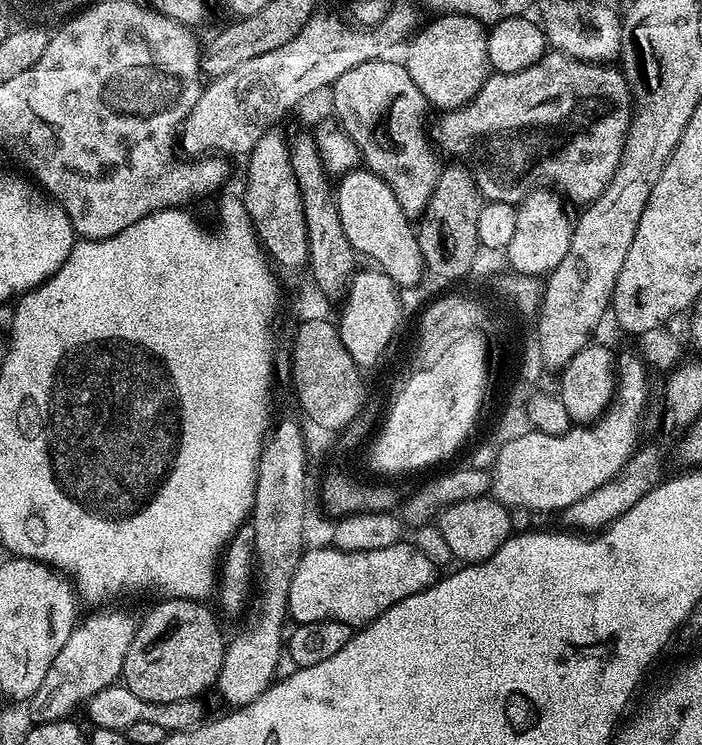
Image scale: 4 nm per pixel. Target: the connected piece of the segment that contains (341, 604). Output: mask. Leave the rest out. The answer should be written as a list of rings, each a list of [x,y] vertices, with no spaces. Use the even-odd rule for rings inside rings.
[[[412,542],[391,544],[385,548],[365,552],[343,552],[335,546],[327,547],[309,547],[290,578],[288,615],[296,624],[337,620],[349,624],[354,630],[359,630],[386,610],[390,610],[390,606],[402,602],[402,598],[410,598],[410,594],[418,594],[429,588],[438,576],[437,565],[433,564],[431,558],[416,548]]]

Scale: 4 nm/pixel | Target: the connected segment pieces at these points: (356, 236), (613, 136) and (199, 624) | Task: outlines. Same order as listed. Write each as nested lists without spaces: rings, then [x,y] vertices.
[[[356,168],[341,177],[336,203],[343,230],[353,249],[370,256],[399,289],[416,287],[427,268],[411,219],[405,214],[390,186],[366,168]]]
[[[549,50],[534,66],[514,74],[489,75],[478,94],[461,108],[445,111],[444,136],[464,156],[472,156],[470,167],[485,201],[506,202],[513,206],[537,186],[558,184],[580,206],[587,206],[602,194],[620,165],[624,139],[632,125],[634,101],[628,79],[616,66],[593,64]]]
[[[170,600],[156,602],[144,621],[135,625],[133,640],[126,650],[122,673],[123,687],[130,689],[146,702],[182,702],[182,698],[200,698],[208,687],[220,679],[226,636],[220,633],[220,624],[207,603],[199,600]]]

